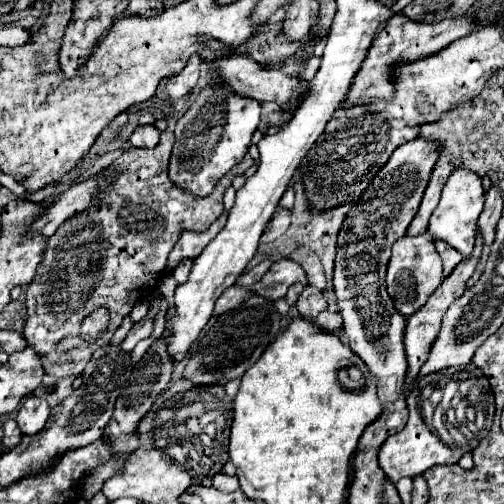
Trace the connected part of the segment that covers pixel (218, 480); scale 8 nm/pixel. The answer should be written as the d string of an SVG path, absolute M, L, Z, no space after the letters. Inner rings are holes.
M219 472L213 478L213 486L221 492L235 492L235 490L239 490L239 480L237 480L237 476L227 476L227 474Z

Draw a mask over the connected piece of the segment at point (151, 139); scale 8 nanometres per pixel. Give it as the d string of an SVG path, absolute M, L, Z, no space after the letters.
M137 126L131 134L131 144L137 148L151 148L157 144L157 128L155 126Z

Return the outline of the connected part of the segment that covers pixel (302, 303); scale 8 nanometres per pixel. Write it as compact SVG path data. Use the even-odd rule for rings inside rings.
M305 286L305 290L299 294L295 306L297 306L301 316L315 320L317 314L327 308L327 302L325 302L325 296L323 296L323 292L319 288Z

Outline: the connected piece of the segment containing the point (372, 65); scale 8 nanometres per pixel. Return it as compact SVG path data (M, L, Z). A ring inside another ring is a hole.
M403 14L393 16L375 36L367 58L363 60L361 70L355 74L353 84L347 92L343 104L363 104L363 100L379 100L395 96L395 68L399 64L407 64L407 60L421 60L423 56L433 56L435 52L447 48L451 42L469 34L473 26L473 16L459 16L455 20L441 20L439 24L415 24L413 20L405 20Z

